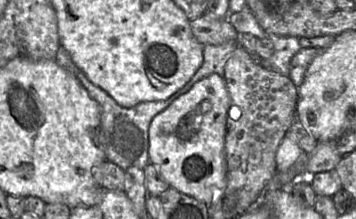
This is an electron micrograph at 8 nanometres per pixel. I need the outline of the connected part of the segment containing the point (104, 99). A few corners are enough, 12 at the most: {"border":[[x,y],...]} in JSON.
{"border":[[58,47],[55,61],[100,108],[105,159],[124,171],[149,164],[149,125],[172,102],[123,107]]}

